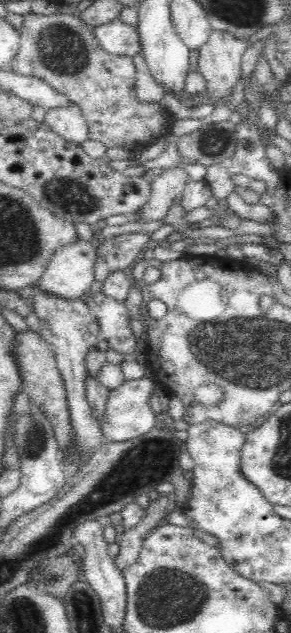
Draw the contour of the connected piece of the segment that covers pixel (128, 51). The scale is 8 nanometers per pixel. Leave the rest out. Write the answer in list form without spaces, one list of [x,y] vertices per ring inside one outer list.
[[[120,19],[95,28],[100,45],[112,55],[133,58],[142,49],[139,31]]]

